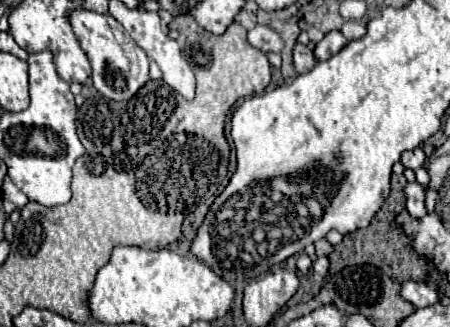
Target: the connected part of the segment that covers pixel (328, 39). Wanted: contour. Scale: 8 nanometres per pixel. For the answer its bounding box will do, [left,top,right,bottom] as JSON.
[314,30,346,60]

